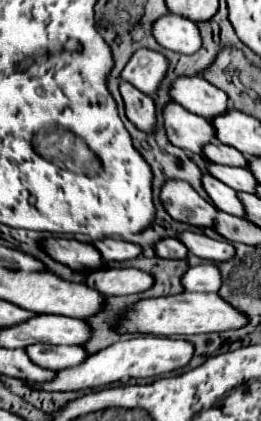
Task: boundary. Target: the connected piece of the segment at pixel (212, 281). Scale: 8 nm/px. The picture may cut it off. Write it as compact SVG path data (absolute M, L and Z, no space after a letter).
M200 264L188 268L182 274L180 284L188 292L216 292L222 286L222 278L220 270L214 264Z

